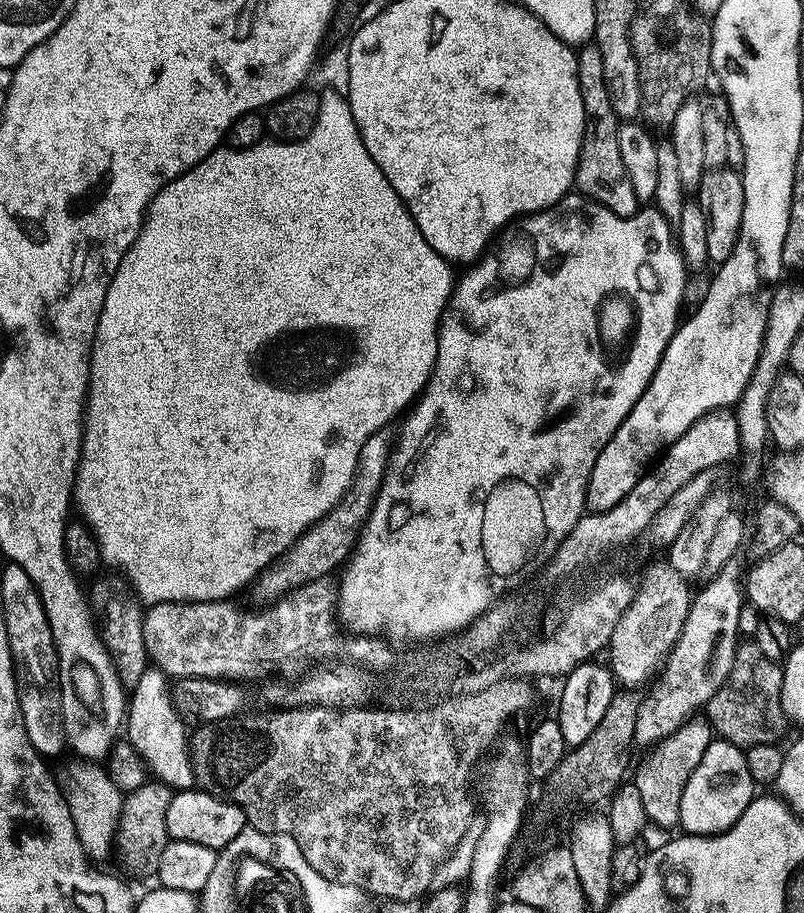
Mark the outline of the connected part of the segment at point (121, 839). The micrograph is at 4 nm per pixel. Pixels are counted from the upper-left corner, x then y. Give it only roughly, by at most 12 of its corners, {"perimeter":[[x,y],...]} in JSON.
{"perimeter":[[152,778],[125,795],[114,856],[155,877],[168,845],[166,786]]}

